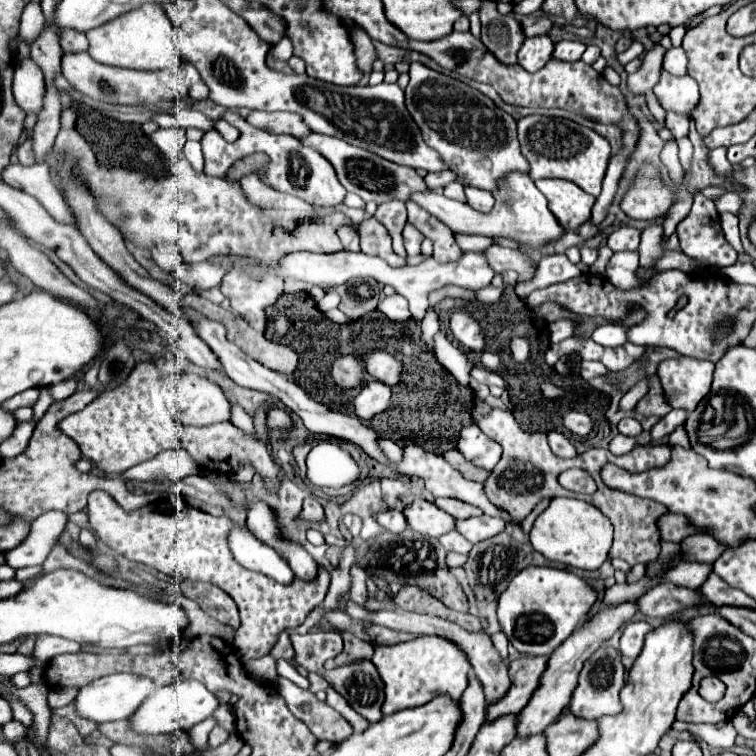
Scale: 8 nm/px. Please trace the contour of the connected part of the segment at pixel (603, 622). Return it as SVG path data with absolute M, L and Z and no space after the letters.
M625 602L625 604L619 604L615 608L601 610L579 632L573 632L549 656L547 668L545 668L545 672L541 676L541 682L539 682L537 690L533 692L531 700L527 702L527 706L517 714L517 726L515 726L517 738L529 738L529 736L541 734L551 722L555 722L561 716L563 708L569 704L569 700L573 696L573 690L577 688L577 676L579 676L579 670L583 668L583 662L591 656L591 652L595 652L599 646L603 646L621 624L631 620L633 614L635 614L635 602Z

